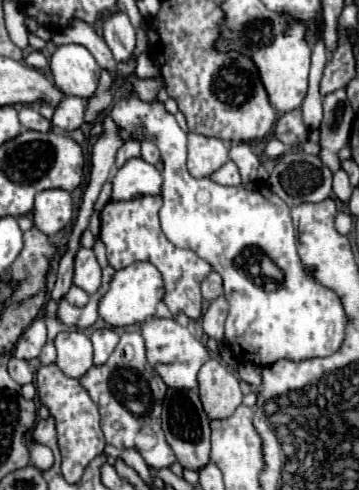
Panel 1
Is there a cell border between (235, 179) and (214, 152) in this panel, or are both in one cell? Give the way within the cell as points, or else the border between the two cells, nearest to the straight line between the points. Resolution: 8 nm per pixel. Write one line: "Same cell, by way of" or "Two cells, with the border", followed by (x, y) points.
Two cells, with the border (210, 177), (213, 173), (216, 173), (221, 167), (223, 167), (223, 165), (225, 165), (227, 161), (230, 160)

